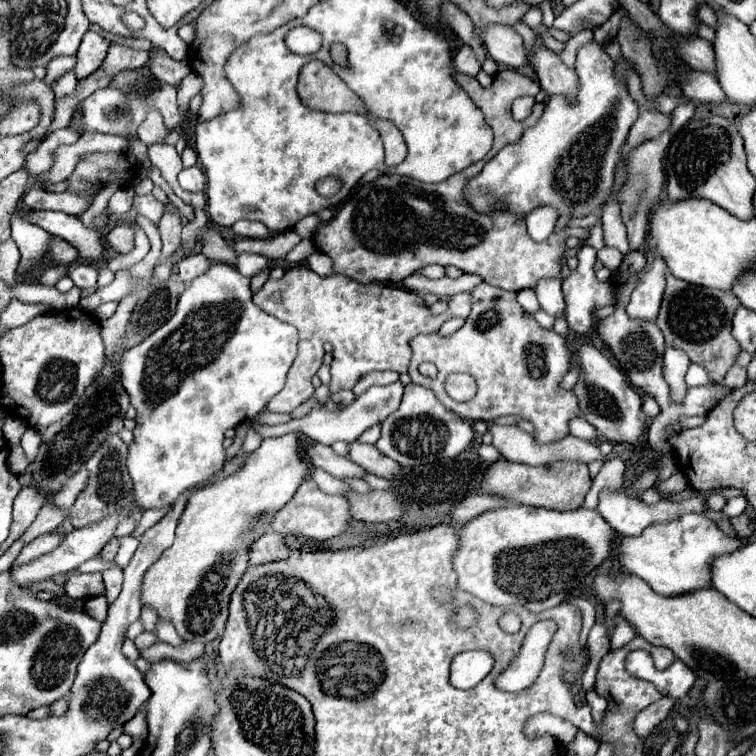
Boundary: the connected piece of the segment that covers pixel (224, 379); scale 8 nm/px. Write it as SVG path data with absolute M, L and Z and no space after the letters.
M212 264L206 274L198 276L196 280L192 280L186 286L184 294L178 300L176 314L162 328L158 328L154 334L150 334L146 340L142 340L134 348L126 350L122 354L122 360L120 360L122 386L126 388L126 392L130 396L130 404L138 412L138 416L136 416L136 428L134 428L134 442L128 448L126 468L130 472L132 482L134 482L134 496L136 496L136 504L140 508L144 508L144 510L148 510L148 508L168 508L168 506L172 506L172 502L176 500L176 496L180 492L184 492L186 488L190 488L194 484L200 484L200 482L212 478L216 472L222 470L222 466L226 462L226 452L224 452L224 446L222 446L224 432L228 428L236 428L238 424L246 422L246 420L252 420L284 388L286 372L288 372L288 368L292 366L292 362L296 358L296 344L298 344L298 332L296 332L296 328L290 326L290 324L286 324L286 322L276 320L274 316L268 316L266 312L262 312L252 302L250 278L242 276L236 266L232 266L232 264Z

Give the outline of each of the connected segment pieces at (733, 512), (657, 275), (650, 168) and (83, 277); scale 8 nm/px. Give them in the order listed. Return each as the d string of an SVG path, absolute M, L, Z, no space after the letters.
M736 496L736 498L730 498L730 500L726 500L726 506L720 510L724 516L728 516L728 518L732 518L732 516L740 516L742 512L744 512L744 508L746 508L746 498L744 496Z
M656 256L652 268L644 274L642 282L636 286L636 290L630 296L630 302L626 306L626 314L630 318L656 320L660 300L664 294L664 272L666 264L660 262L660 256Z
M670 130L662 132L658 138L652 138L640 146L636 146L636 150L626 154L626 182L618 192L618 202L622 208L622 220L626 224L628 230L628 244L632 250L640 250L644 244L644 238L648 234L648 214L652 210L652 206L656 202L660 202L660 192L662 192L662 184L664 184L664 172L662 172L662 158L666 152L666 146L670 142Z
M78 264L70 270L68 274L72 278L72 282L78 286L78 288L88 288L88 286L94 286L96 284L96 266L94 264Z

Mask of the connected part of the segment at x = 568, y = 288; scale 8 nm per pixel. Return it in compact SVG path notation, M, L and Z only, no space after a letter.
M582 246L578 252L578 268L570 272L566 280L562 280L562 292L564 292L564 302L566 302L566 320L572 332L578 336L590 336L596 330L596 320L594 320L594 308L610 306L614 304L614 286L612 284L602 284L594 276L594 262L596 262L596 250L592 246Z

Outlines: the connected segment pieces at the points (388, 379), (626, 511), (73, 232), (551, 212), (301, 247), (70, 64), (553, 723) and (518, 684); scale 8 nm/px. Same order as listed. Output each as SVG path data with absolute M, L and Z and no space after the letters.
M386 370L386 372L370 372L370 374L366 374L354 388L352 388L352 392L354 394L364 394L370 386L376 386L376 384L392 384L392 382L396 382L398 380L398 374L396 372L390 372L390 370Z
M603 490L599 495L597 511L600 516L610 524L610 528L624 536L638 536L646 526L650 524L668 524L670 520L676 520L678 516L684 516L686 512L704 512L706 510L706 498L692 496L688 500L660 500L656 504L644 504L638 498L626 496L622 490Z
M30 210L24 214L30 224L44 228L46 232L60 236L68 244L72 244L82 258L102 258L104 248L98 230L86 228L76 216L52 210Z
M538 206L526 216L528 234L534 240L546 240L554 232L556 220L558 220L558 210L556 208L552 208L552 206Z
M308 238L302 239L291 251L286 255L285 260L298 259L298 263L302 263L315 251L313 241Z
M56 56L46 64L46 76L44 76L44 84L48 88L52 88L52 84L66 72L74 70L76 66L76 56Z
M538 714L538 716L528 720L526 736L532 738L532 736L538 736L538 734L552 734L556 740L560 740L560 744L566 746L576 738L578 728L572 726L570 722L558 718L558 716Z
M552 620L536 622L518 652L518 656L510 662L510 666L494 680L498 690L504 692L520 692L526 690L532 682L536 682L536 676L542 670L546 648L556 632L556 624Z

